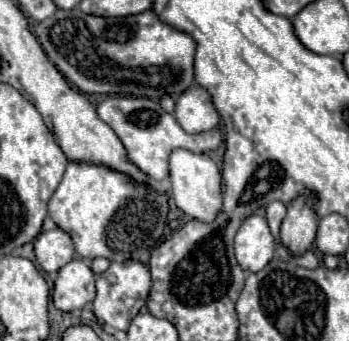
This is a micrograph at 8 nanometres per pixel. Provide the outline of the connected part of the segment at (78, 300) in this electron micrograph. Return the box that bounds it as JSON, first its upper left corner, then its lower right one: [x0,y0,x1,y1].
[53,258,95,312]

